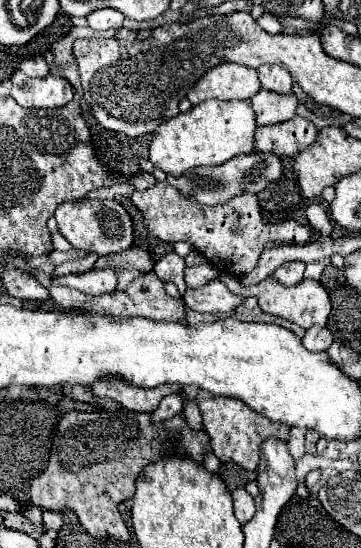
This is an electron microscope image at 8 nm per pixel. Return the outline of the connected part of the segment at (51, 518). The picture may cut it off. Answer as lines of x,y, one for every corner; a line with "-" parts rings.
43,512
43,524
45,524
45,528
59,530
63,526
63,518
59,512

